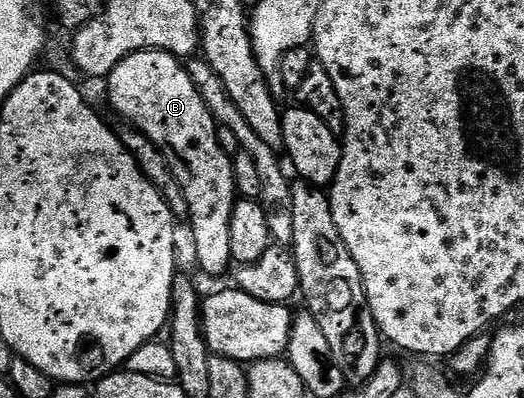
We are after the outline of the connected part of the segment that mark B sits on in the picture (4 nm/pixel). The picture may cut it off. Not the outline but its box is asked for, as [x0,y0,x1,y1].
[105,51,237,275]

